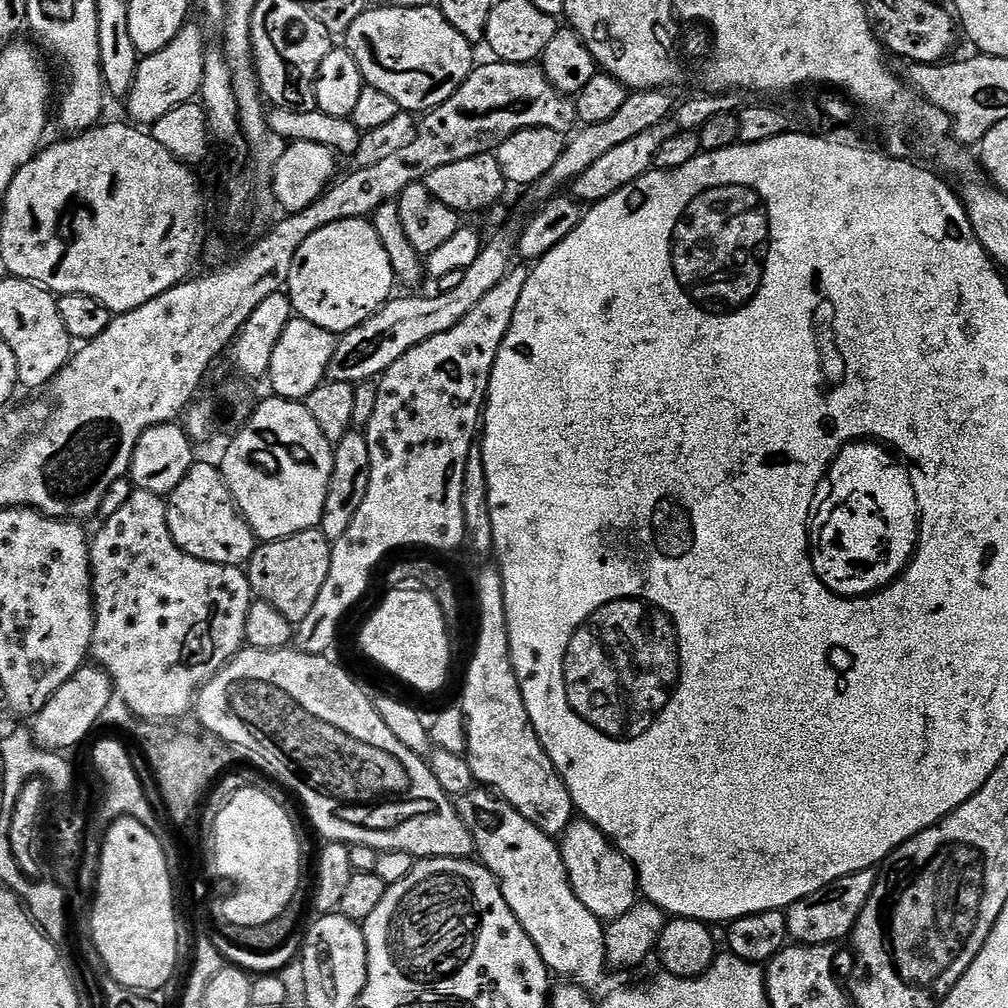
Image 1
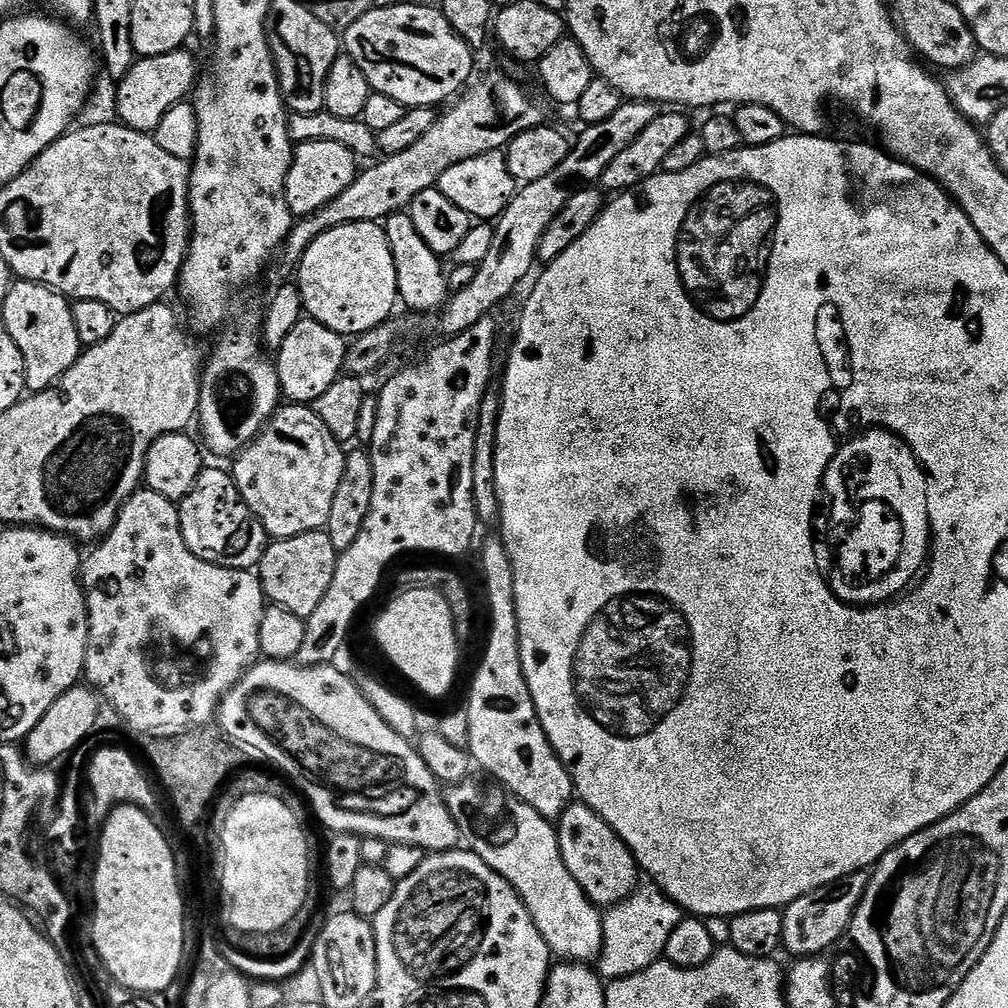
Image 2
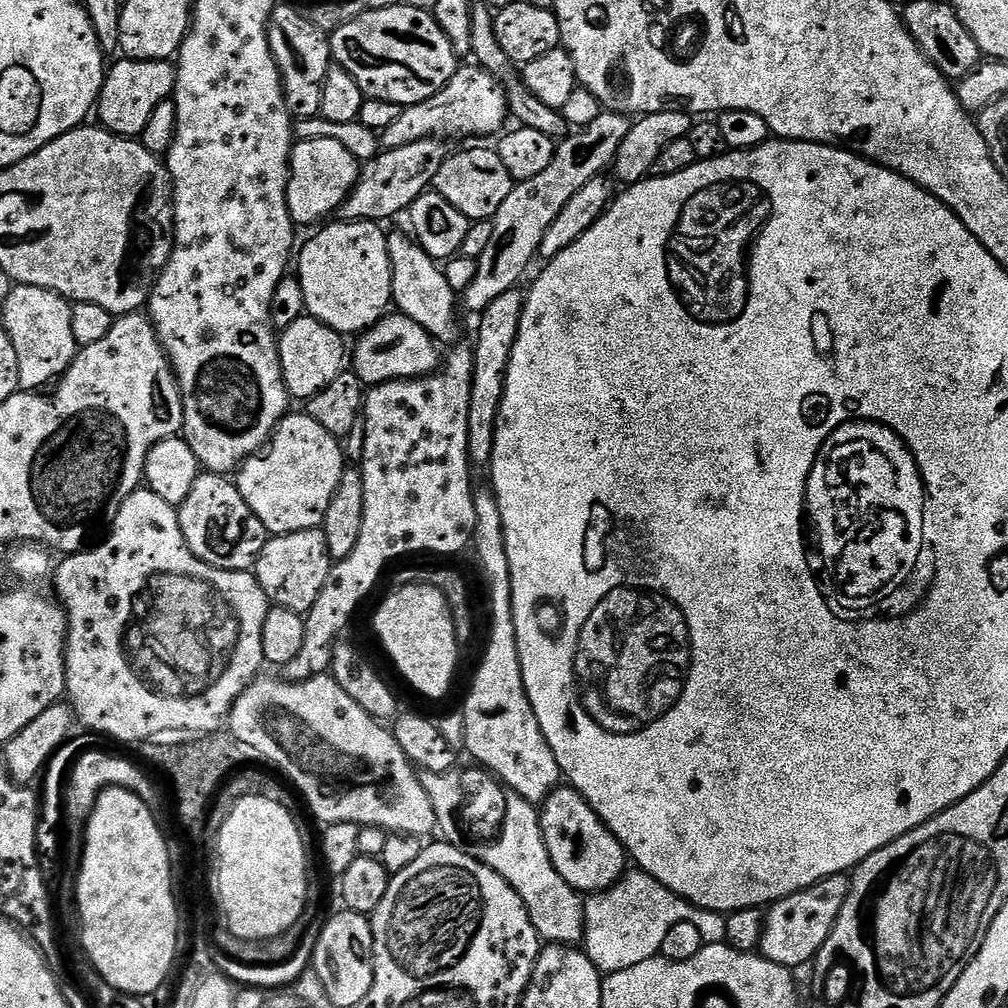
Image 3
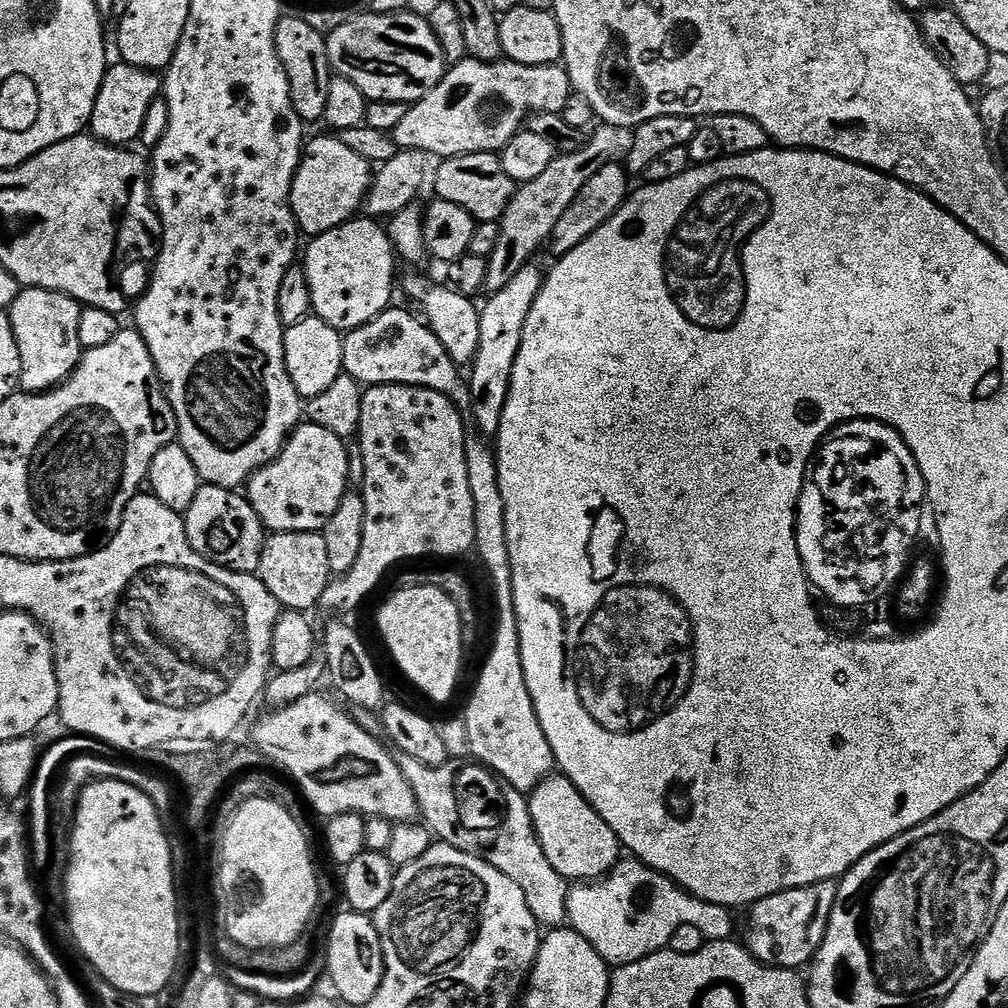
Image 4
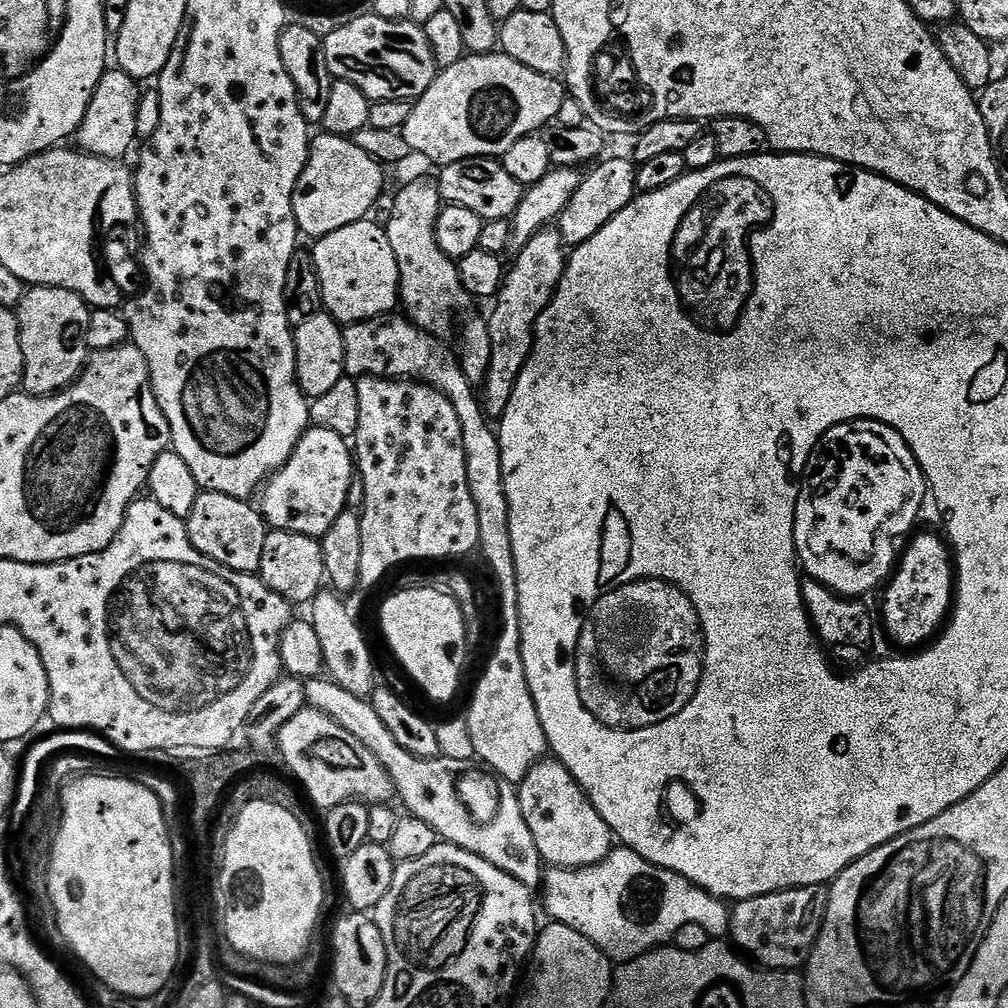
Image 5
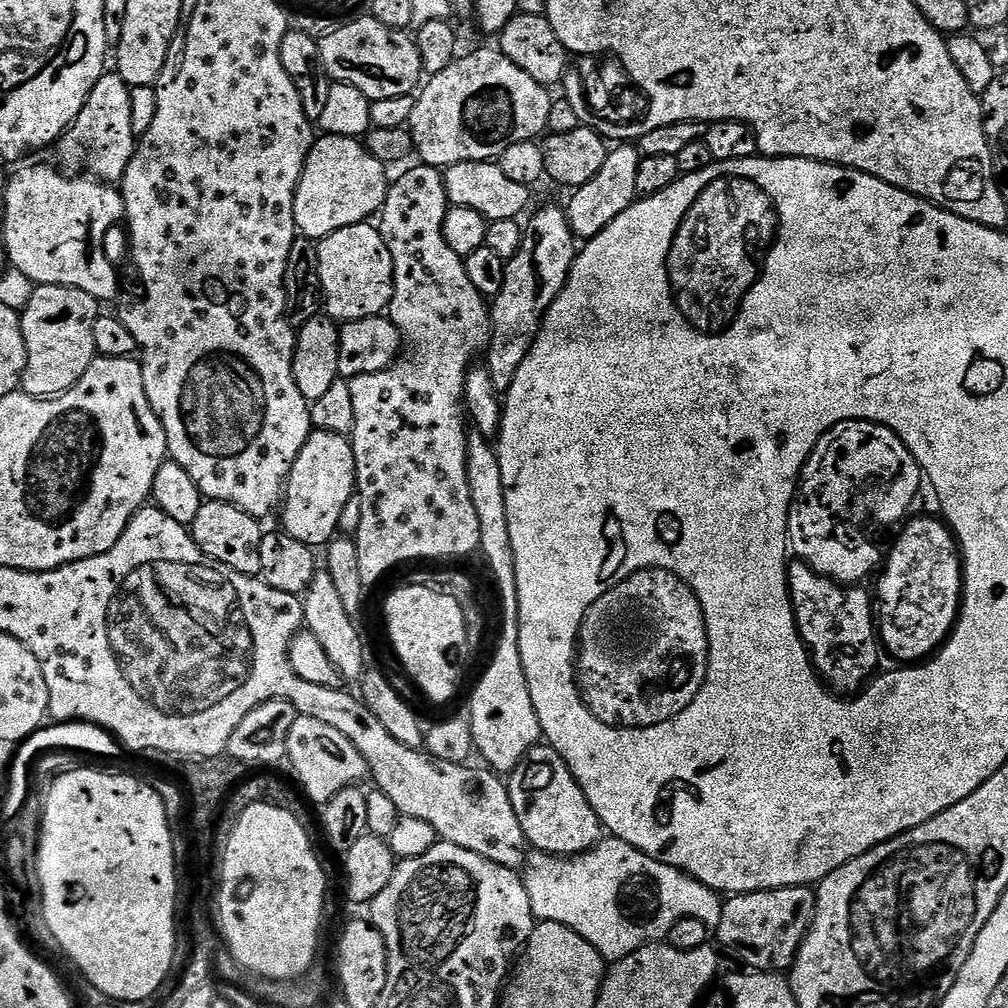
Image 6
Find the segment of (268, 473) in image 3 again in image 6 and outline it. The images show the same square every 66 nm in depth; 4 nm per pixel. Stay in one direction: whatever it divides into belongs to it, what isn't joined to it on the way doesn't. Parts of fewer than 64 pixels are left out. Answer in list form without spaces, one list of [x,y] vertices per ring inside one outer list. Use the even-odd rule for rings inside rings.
[[[313,431],[312,435],[308,437],[306,446],[302,446],[302,450],[288,475],[288,483],[284,485],[282,507],[278,512],[278,517],[280,516],[281,522],[284,523],[282,532],[290,538],[308,545],[313,550],[327,545],[328,541],[337,535],[342,510],[345,509],[346,502],[350,501],[355,490],[356,463],[349,437]]]

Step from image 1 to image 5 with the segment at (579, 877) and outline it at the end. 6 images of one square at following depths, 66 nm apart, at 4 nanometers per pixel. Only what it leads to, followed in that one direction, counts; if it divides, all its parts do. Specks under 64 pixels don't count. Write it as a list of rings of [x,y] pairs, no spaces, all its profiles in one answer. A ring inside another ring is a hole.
[[[541,758],[528,771],[518,785],[522,818],[526,818],[526,826],[530,826],[530,834],[534,834],[534,846],[538,846],[538,854],[545,865],[553,868],[585,868],[592,866],[608,856],[614,847],[614,837],[610,826],[598,814],[596,807],[588,801],[588,796],[578,786],[578,782],[570,774],[565,764],[555,758]]]

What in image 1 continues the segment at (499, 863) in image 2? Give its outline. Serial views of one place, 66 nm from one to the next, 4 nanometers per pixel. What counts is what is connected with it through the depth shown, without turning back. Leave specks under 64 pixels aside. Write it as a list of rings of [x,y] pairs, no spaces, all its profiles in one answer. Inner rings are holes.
[[[473,790],[455,801],[456,812],[472,836],[474,852],[479,863],[490,869],[499,880],[510,910],[514,910],[518,922],[522,922],[526,934],[530,934],[534,946],[538,946],[538,954],[542,954],[549,973],[556,975],[557,972],[565,981],[578,984],[585,990],[593,990],[592,988],[598,987],[604,980],[604,968],[606,969],[608,959],[604,941],[605,925],[594,914],[590,914],[590,910],[586,910],[582,902],[578,902],[570,882],[564,884],[568,871],[557,841],[538,830],[534,822],[522,818],[522,814],[518,814],[514,806],[501,800],[499,795],[488,790],[480,791],[484,792]]]

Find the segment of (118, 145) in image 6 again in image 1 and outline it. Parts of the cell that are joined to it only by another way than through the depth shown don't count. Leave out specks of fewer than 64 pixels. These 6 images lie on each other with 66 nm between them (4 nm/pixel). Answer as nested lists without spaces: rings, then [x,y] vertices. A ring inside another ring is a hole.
[[[189,22],[176,35],[174,42],[170,42],[170,46],[141,59],[140,65],[136,67],[132,88],[126,97],[128,112],[137,125],[151,126],[158,118],[162,118],[162,114],[170,114],[174,106],[182,106],[199,97],[203,82],[205,41],[206,36],[200,33],[199,26]]]

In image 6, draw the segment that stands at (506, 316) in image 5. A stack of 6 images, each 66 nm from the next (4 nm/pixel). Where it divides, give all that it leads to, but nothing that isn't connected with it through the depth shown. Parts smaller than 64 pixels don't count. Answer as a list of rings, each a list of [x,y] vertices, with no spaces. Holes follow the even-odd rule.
[[[563,207],[534,212],[531,213],[532,221],[527,221],[518,254],[514,254],[514,258],[504,265],[502,290],[490,308],[492,339],[486,349],[486,365],[500,394],[507,393],[514,382],[514,374],[518,374],[518,366],[526,362],[526,354],[530,354],[540,333],[544,315],[564,289],[578,251],[578,241],[572,235],[568,213]]]

